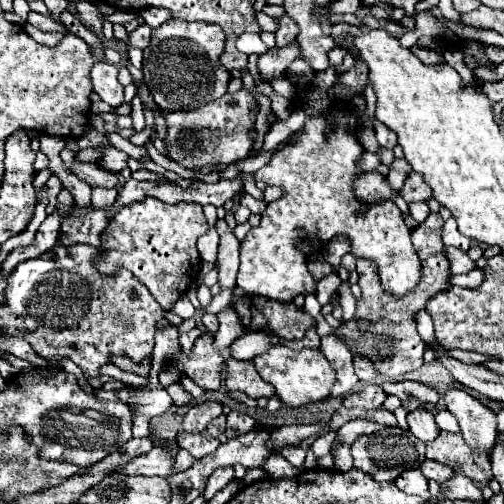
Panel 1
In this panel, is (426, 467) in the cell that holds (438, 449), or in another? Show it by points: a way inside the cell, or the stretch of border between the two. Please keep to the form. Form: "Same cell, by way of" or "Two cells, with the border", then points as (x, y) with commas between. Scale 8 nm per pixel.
Two cells, with the border (426, 459), (445, 463), (447, 466), (450, 466), (454, 470), (454, 473)

